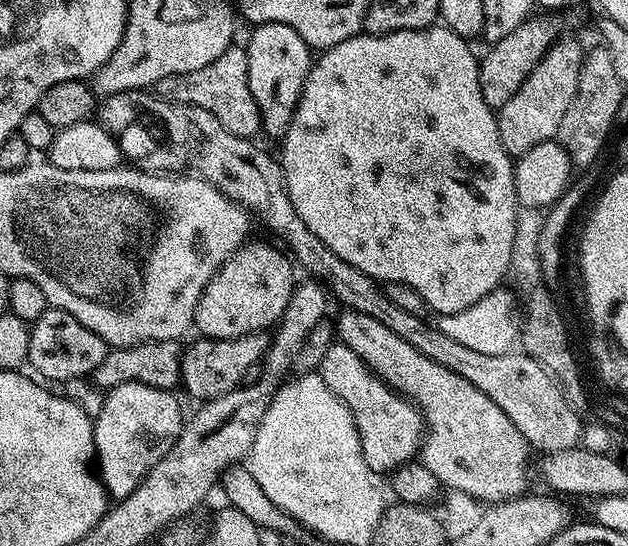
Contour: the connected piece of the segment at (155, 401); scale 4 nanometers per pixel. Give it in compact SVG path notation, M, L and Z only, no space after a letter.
M138 382L119 384L104 395L105 403L95 414L93 423L93 449L96 469L110 499L131 496L175 444L183 425L177 396L168 390L151 388Z

